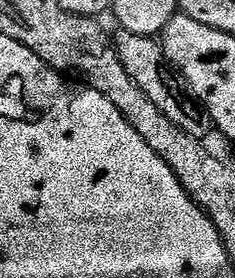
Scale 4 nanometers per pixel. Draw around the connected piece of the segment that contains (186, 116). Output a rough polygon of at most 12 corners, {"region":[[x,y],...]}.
{"region":[[120,29],[115,51],[181,132],[200,140],[211,118],[158,37]]}

